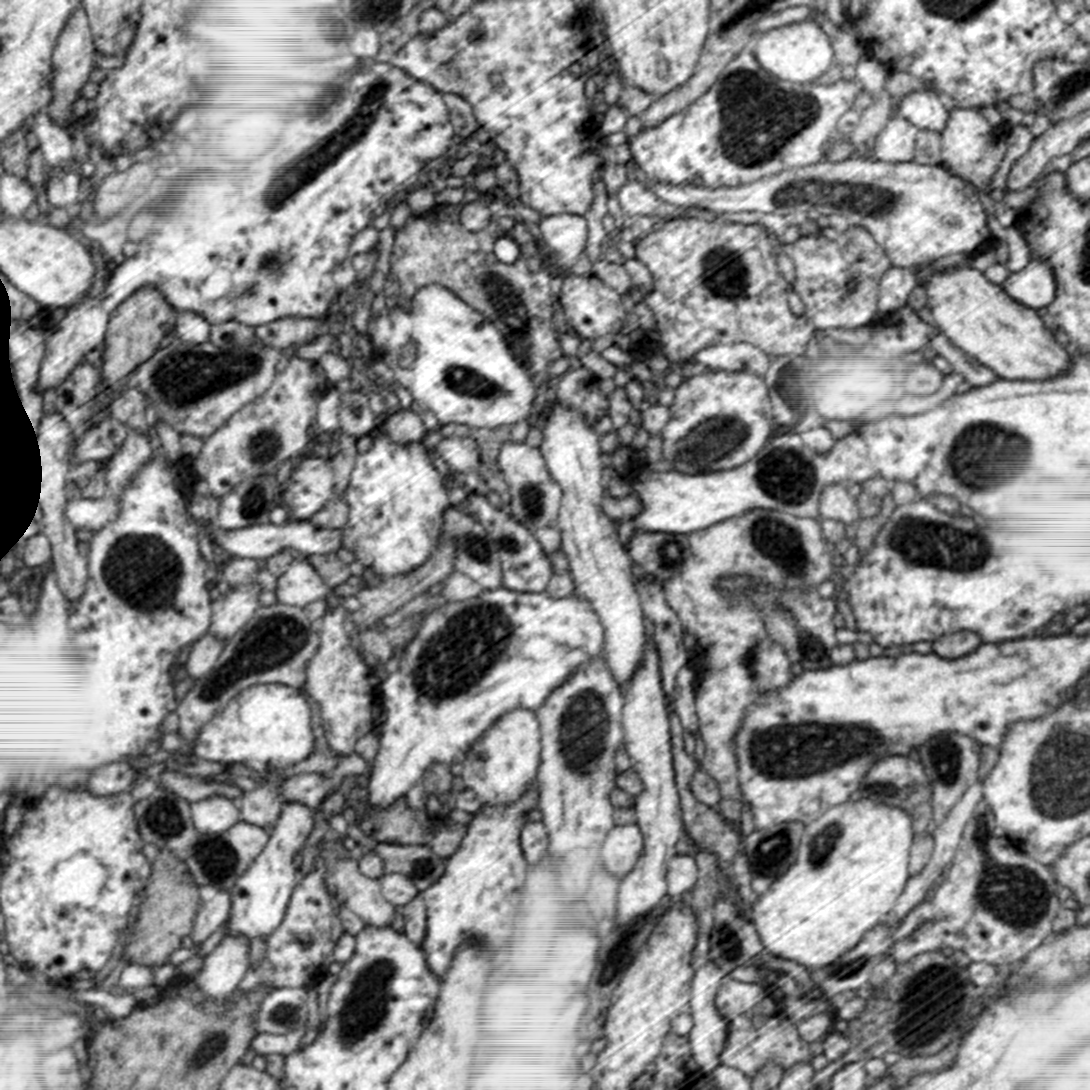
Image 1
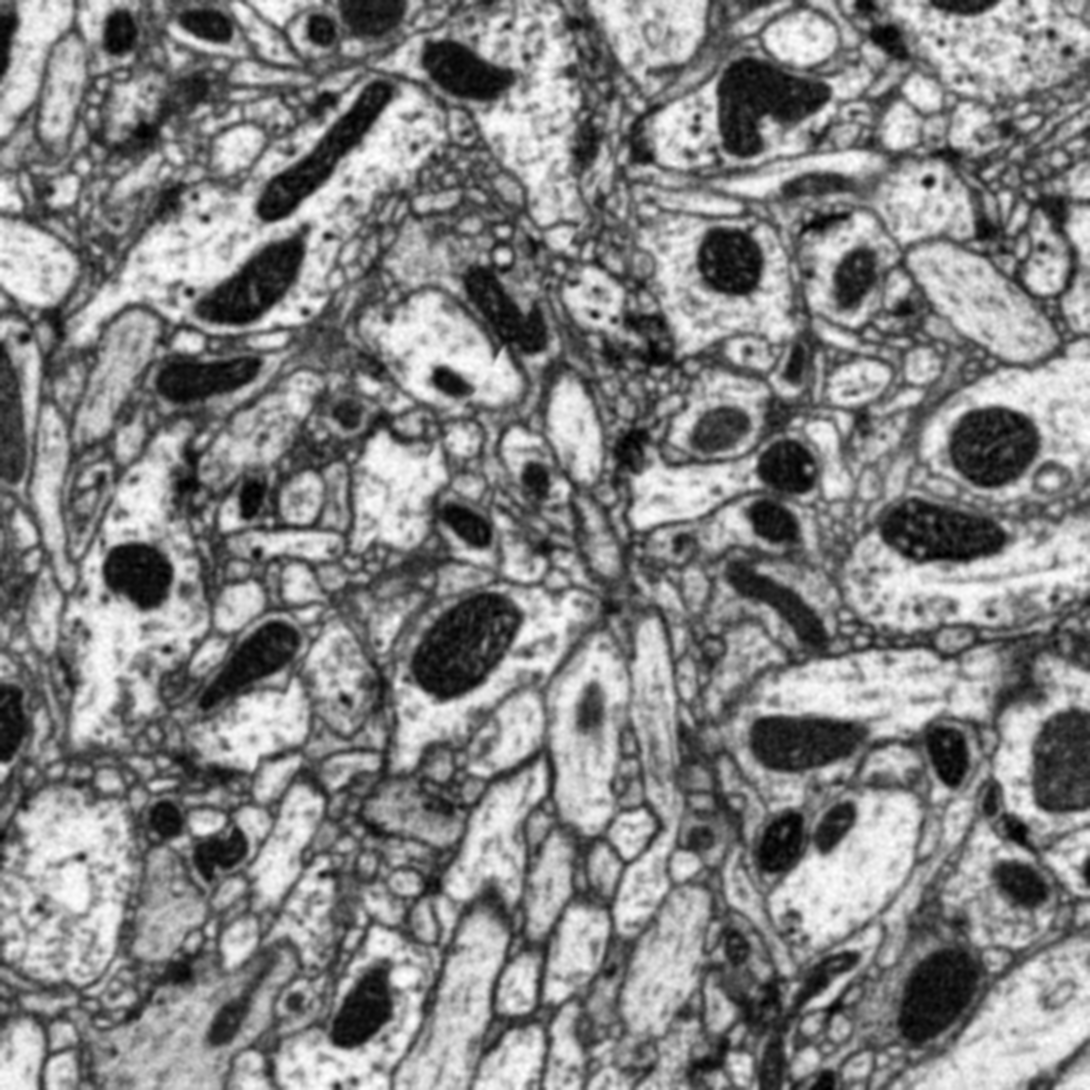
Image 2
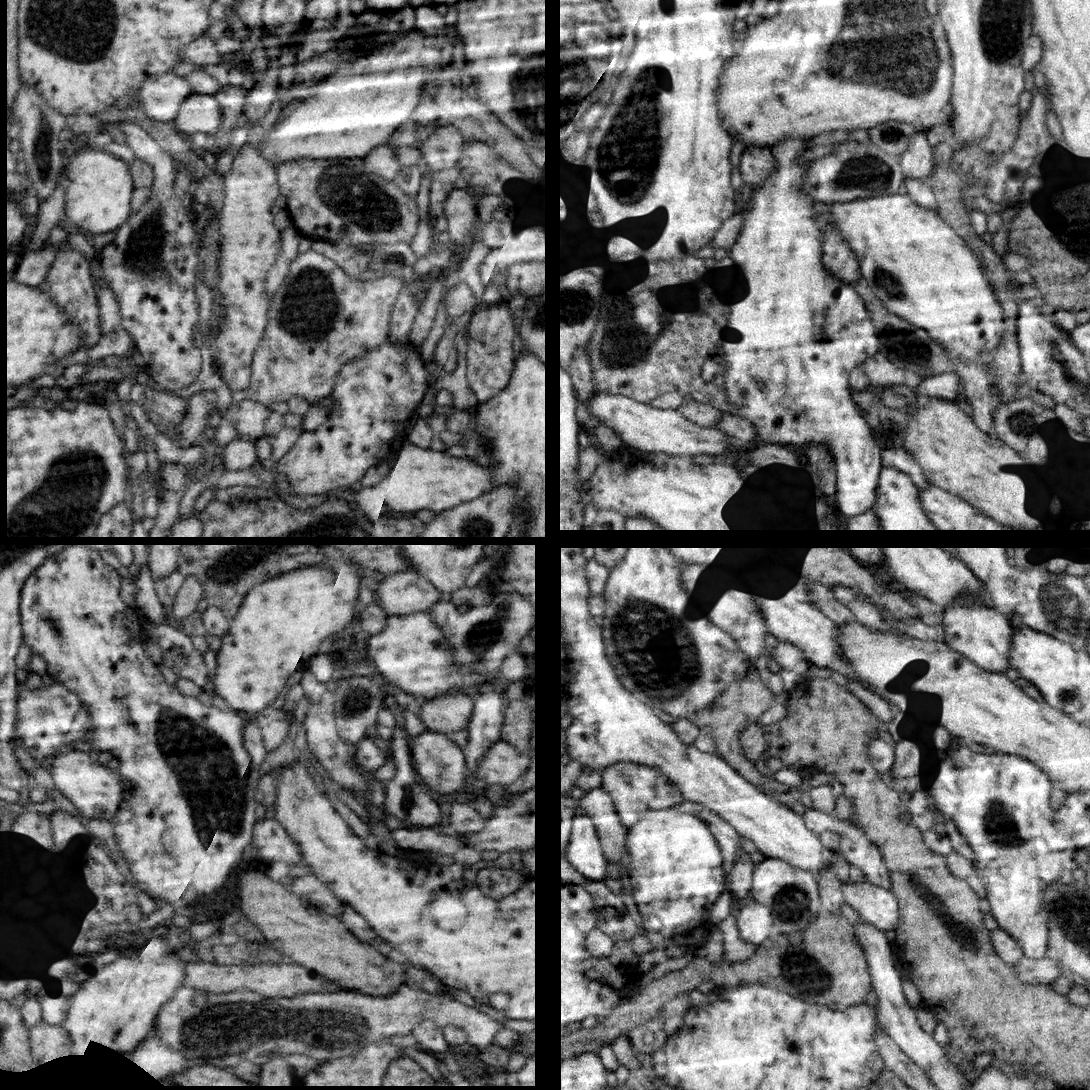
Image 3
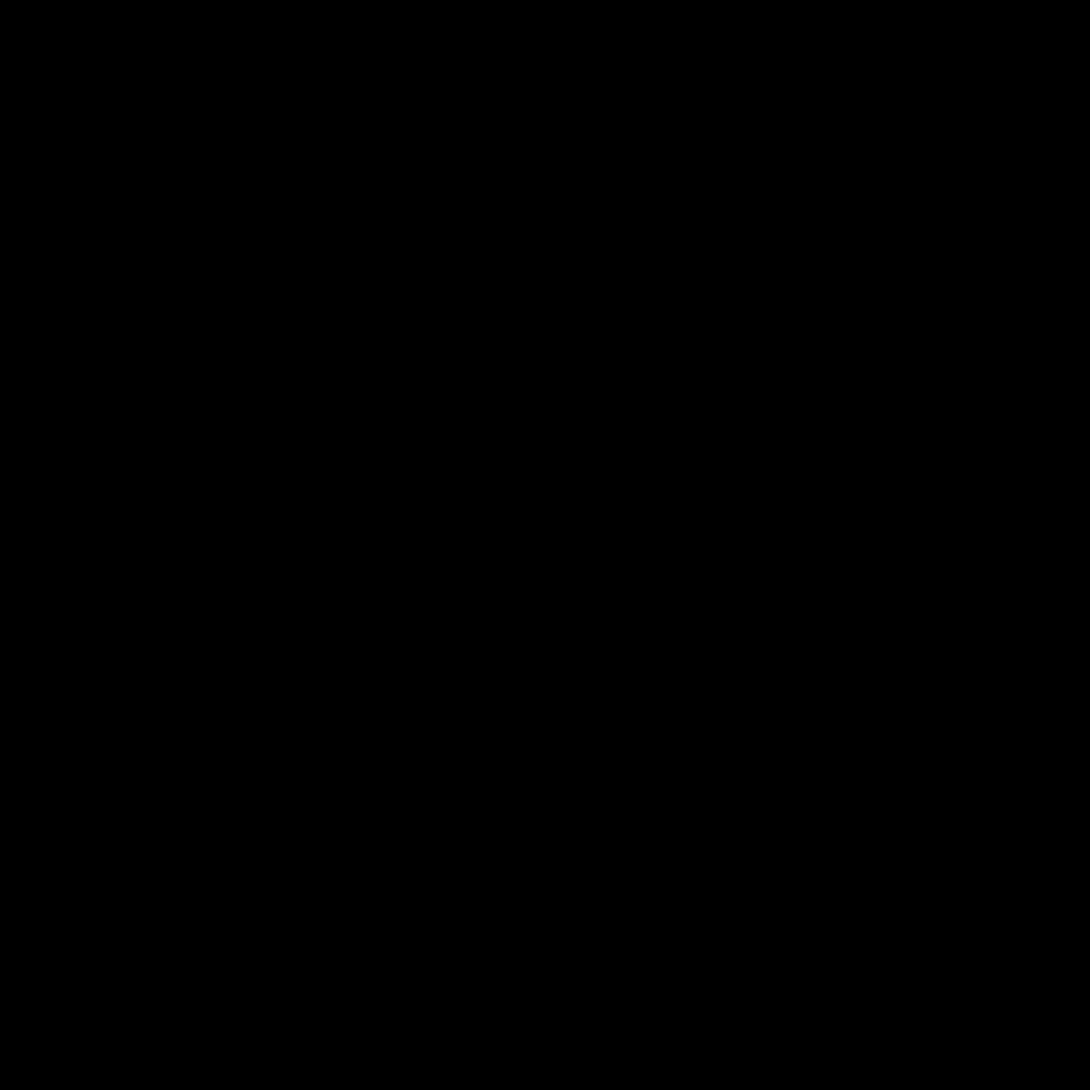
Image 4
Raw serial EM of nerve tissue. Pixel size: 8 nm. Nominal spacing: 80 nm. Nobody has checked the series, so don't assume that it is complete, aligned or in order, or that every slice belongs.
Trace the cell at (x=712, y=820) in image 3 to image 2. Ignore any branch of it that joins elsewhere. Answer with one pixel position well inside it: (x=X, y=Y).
(x=271, y=780)

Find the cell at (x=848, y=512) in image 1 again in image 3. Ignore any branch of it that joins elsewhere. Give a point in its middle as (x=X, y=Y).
(x=514, y=244)

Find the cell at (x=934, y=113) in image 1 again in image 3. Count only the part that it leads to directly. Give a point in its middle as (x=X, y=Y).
(x=163, y=94)

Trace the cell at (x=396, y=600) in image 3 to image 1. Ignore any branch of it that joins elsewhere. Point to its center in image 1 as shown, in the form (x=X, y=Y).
(x=462, y=453)

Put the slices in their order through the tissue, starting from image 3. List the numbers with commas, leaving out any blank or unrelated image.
3, 2, 1

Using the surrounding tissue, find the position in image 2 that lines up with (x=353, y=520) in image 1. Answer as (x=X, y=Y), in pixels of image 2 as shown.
(x=348, y=528)

